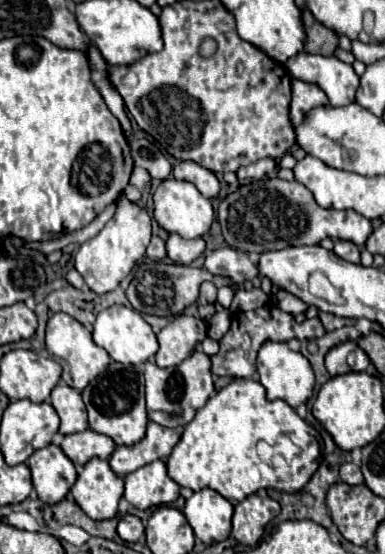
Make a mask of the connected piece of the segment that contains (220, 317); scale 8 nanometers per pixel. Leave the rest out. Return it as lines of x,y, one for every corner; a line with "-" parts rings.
228,310
216,312
208,322
208,336
212,340
220,340
228,332
228,328
230,328
230,312

